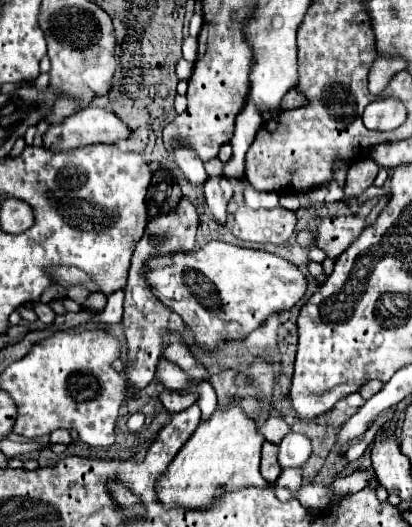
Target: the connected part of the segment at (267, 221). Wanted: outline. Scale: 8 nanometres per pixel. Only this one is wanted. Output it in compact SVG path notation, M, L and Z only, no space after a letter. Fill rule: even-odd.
M238 207L232 219L232 233L244 241L284 243L292 237L296 215L284 207L248 209Z

